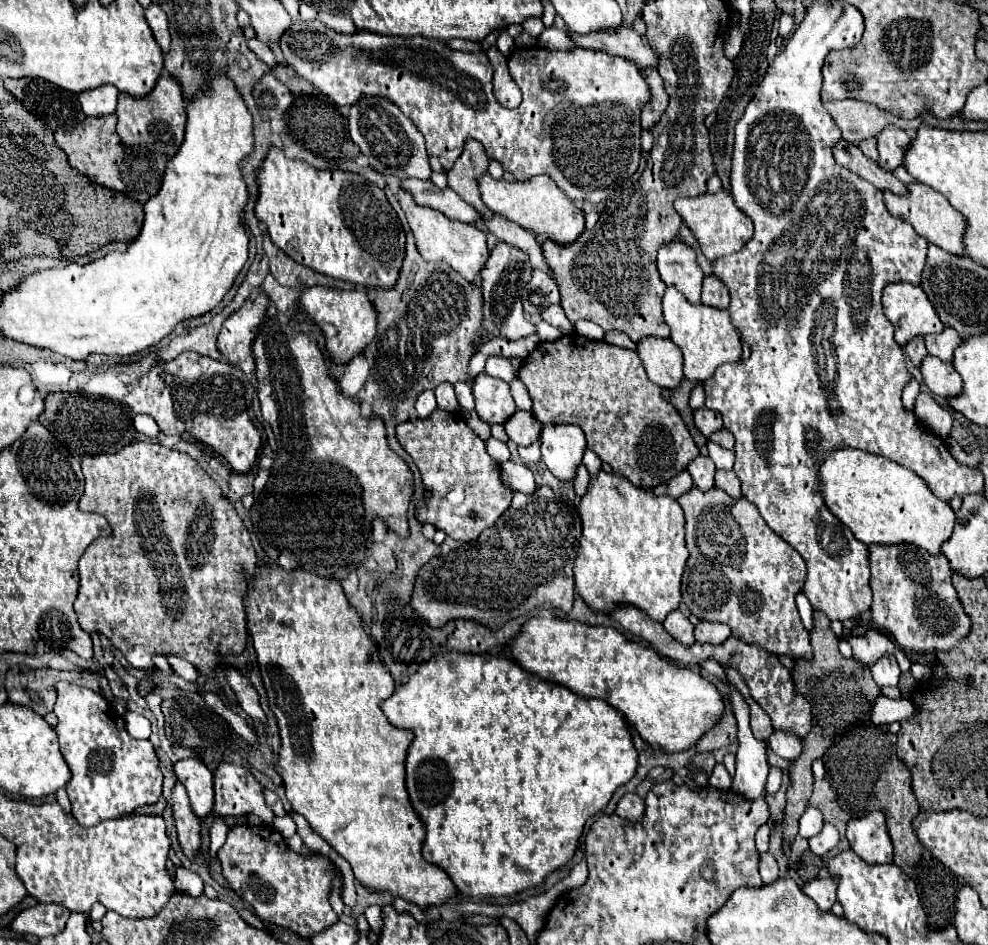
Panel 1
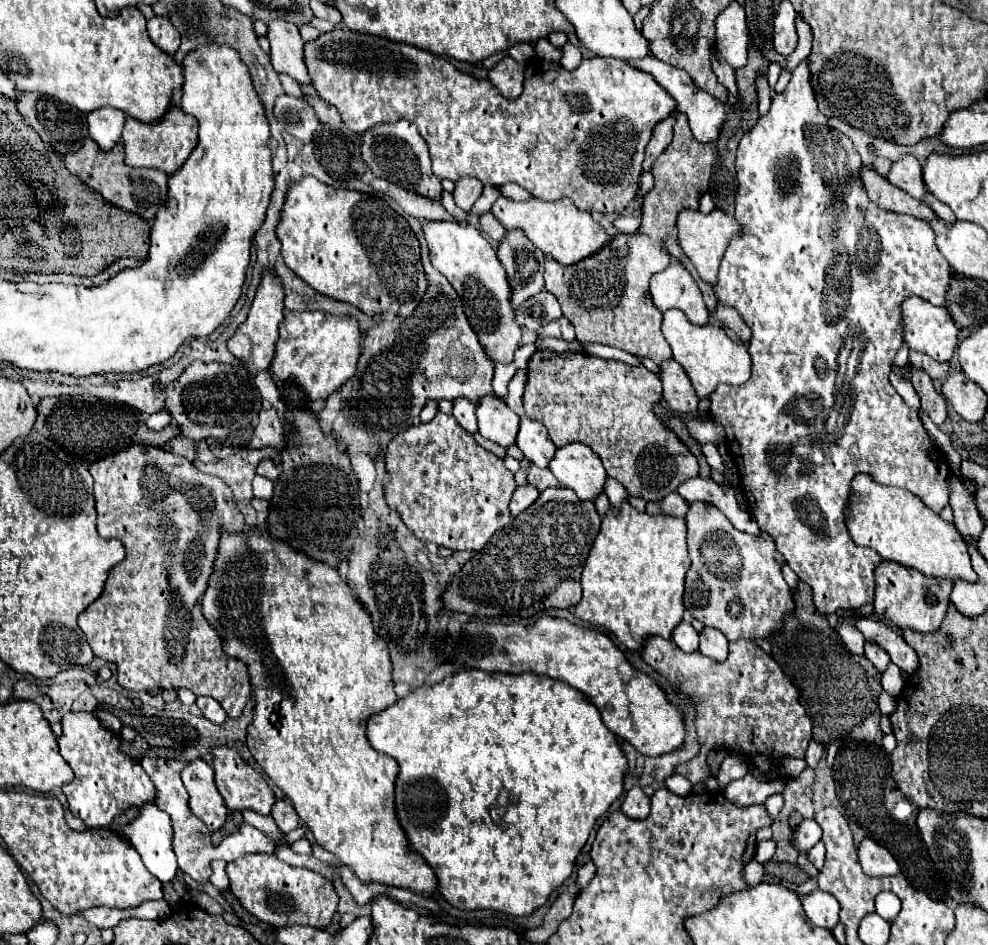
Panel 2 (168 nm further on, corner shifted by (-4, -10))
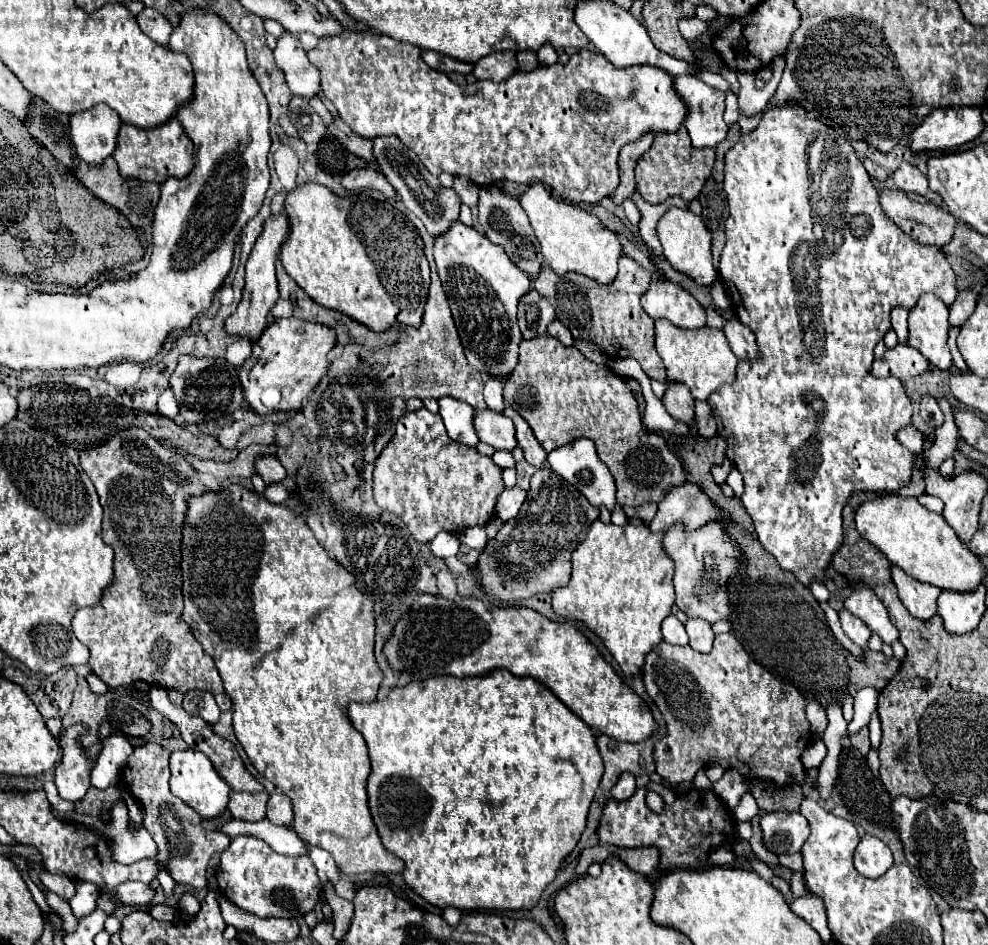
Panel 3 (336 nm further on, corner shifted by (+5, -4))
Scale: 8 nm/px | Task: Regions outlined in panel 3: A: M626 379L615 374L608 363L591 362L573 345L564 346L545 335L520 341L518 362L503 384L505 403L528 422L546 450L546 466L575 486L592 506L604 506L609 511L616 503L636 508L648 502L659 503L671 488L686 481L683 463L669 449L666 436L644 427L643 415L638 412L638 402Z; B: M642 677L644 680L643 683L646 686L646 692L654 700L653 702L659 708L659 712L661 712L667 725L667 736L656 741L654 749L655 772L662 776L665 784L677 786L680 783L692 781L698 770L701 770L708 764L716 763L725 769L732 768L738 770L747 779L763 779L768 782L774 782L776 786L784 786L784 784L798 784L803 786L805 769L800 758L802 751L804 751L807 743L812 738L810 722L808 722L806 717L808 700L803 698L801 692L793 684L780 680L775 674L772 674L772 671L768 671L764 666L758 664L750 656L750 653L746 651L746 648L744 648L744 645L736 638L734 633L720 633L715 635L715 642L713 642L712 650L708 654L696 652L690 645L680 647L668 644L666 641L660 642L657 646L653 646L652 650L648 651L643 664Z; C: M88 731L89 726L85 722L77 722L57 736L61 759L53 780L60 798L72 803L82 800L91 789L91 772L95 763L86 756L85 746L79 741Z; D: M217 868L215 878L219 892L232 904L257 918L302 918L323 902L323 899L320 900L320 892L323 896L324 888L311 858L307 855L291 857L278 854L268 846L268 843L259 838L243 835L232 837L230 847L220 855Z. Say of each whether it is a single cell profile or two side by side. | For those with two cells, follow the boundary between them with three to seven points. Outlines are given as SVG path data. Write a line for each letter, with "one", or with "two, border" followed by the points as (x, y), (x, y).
A: two, border (547, 453), (576, 436), (587, 436), (594, 444), (597, 457), (614, 480), (617, 502)
B: one
C: one
D: one

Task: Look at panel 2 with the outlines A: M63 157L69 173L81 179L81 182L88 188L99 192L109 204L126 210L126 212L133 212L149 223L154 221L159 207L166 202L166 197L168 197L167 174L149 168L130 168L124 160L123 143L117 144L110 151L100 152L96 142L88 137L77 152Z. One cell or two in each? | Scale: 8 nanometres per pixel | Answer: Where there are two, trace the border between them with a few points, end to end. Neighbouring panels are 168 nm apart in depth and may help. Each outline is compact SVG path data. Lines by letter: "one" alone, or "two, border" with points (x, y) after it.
A: one

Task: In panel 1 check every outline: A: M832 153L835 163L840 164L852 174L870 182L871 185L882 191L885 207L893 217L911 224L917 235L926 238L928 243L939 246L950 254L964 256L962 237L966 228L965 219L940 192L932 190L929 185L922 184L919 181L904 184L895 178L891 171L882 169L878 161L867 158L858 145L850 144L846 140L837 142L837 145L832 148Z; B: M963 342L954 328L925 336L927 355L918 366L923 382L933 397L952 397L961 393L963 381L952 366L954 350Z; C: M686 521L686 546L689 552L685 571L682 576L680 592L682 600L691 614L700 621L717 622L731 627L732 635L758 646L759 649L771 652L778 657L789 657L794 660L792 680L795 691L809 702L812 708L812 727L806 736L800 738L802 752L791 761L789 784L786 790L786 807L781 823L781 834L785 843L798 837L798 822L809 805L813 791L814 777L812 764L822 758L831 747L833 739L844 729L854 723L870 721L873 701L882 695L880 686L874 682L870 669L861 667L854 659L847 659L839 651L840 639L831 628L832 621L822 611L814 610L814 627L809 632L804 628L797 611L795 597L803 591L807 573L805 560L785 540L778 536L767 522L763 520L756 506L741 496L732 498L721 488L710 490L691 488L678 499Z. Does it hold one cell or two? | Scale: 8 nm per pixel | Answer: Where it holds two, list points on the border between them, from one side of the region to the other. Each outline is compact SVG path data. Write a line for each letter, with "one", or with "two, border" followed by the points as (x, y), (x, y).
A: two, border (906, 185), (906, 191), (903, 194), (894, 193), (890, 190), (882, 191)
B: two, border (927, 353), (936, 355), (943, 361), (950, 362)
C: two, border (810, 632), (811, 657), (808, 660), (799, 658), (794, 661)

